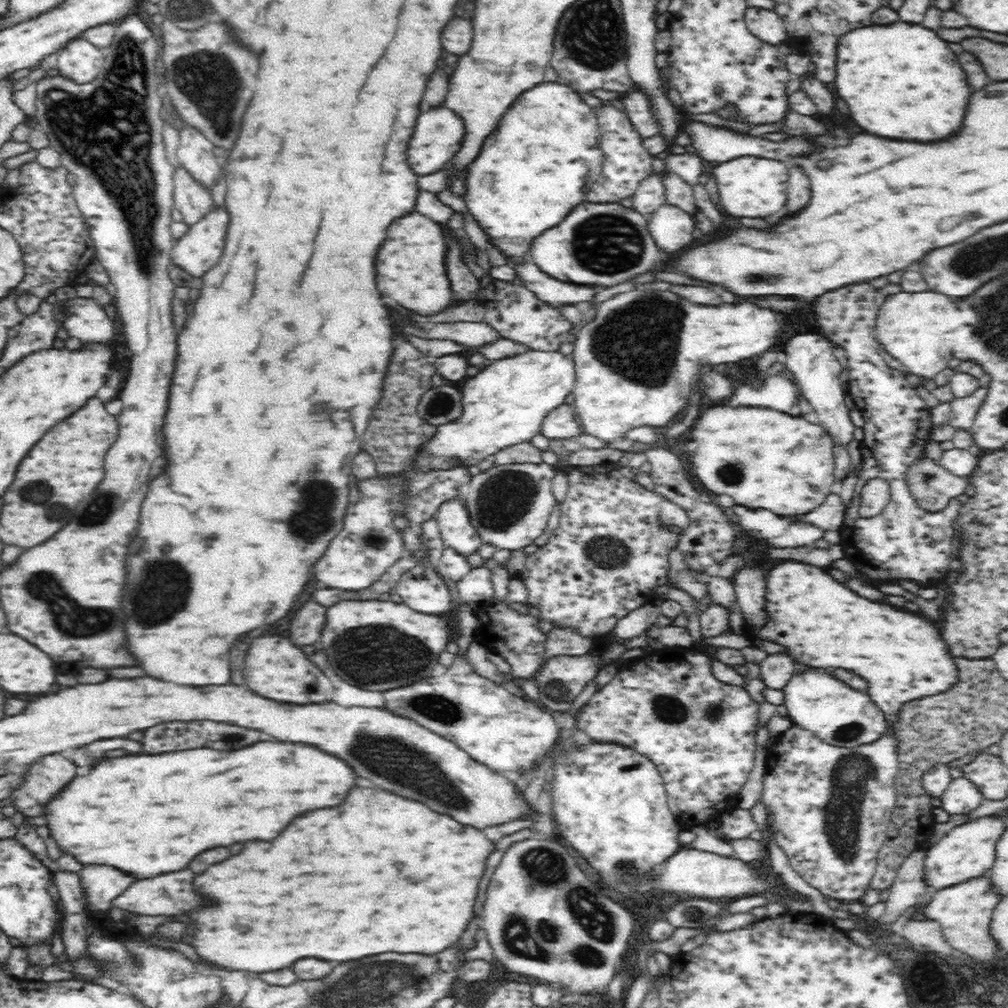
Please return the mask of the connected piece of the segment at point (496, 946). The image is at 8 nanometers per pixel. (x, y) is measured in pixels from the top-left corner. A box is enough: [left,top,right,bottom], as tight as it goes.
[484,837,634,992]

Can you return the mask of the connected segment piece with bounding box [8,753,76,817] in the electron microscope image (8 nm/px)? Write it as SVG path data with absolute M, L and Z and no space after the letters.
M60 753L36 760L19 772L20 784L10 790L9 805L22 816L40 816L44 804L76 776L76 766Z

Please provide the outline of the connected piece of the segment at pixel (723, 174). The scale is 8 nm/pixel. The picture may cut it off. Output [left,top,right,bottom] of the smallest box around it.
[713,156,788,218]

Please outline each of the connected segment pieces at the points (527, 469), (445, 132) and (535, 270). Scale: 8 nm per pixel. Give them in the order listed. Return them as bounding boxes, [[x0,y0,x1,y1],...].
[[461,463,558,552],[406,108,464,176],[516,262,594,306]]

